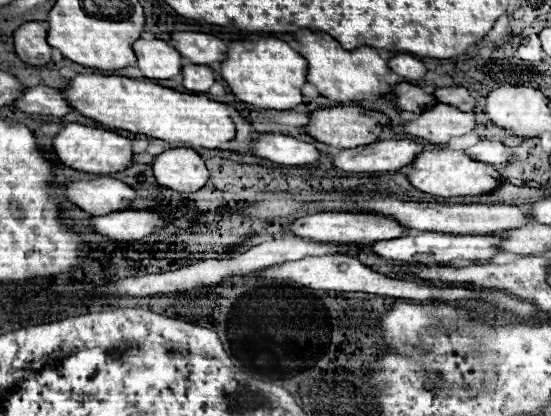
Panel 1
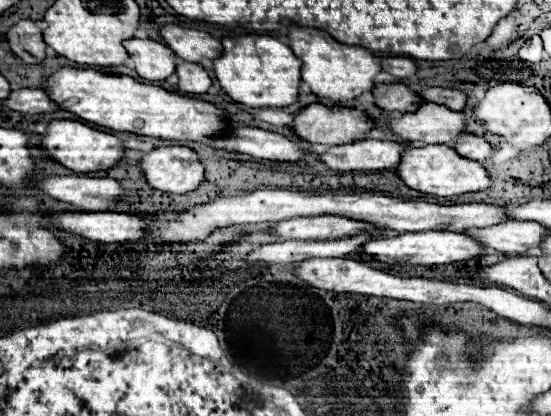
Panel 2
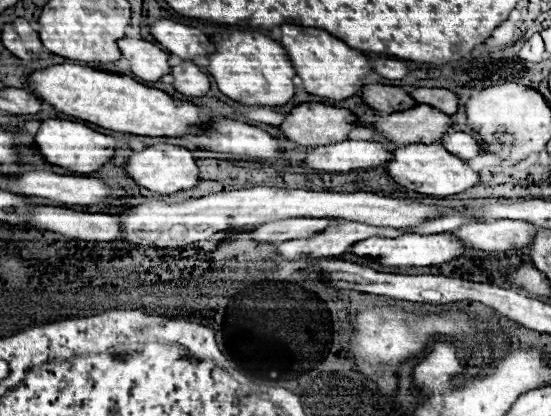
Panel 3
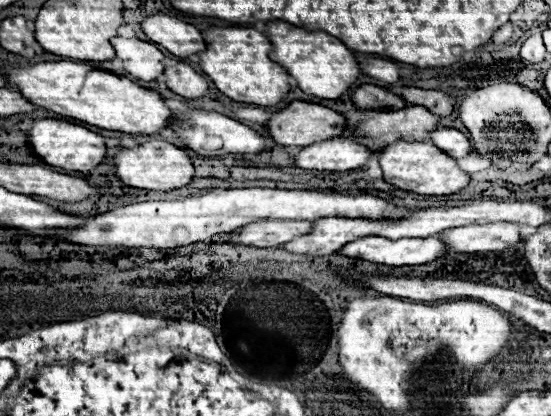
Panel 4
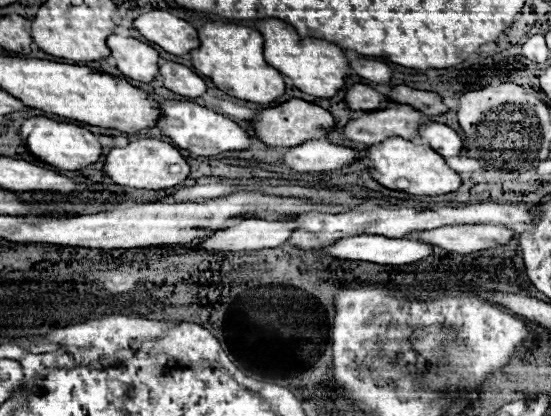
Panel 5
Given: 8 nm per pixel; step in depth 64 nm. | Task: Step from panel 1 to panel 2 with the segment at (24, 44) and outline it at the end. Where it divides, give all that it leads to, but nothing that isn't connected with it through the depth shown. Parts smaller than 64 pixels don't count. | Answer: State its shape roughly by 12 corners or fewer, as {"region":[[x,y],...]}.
{"region":[[20,20],[8,32],[12,52],[24,64],[46,58],[42,30]]}

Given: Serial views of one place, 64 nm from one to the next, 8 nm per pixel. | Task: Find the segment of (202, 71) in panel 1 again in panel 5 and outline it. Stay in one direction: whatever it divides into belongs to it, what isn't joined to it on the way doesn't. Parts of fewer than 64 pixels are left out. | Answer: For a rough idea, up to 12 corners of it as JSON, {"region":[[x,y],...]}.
{"region":[[160,66],[164,86],[180,96],[198,98],[206,82],[188,66]]}

